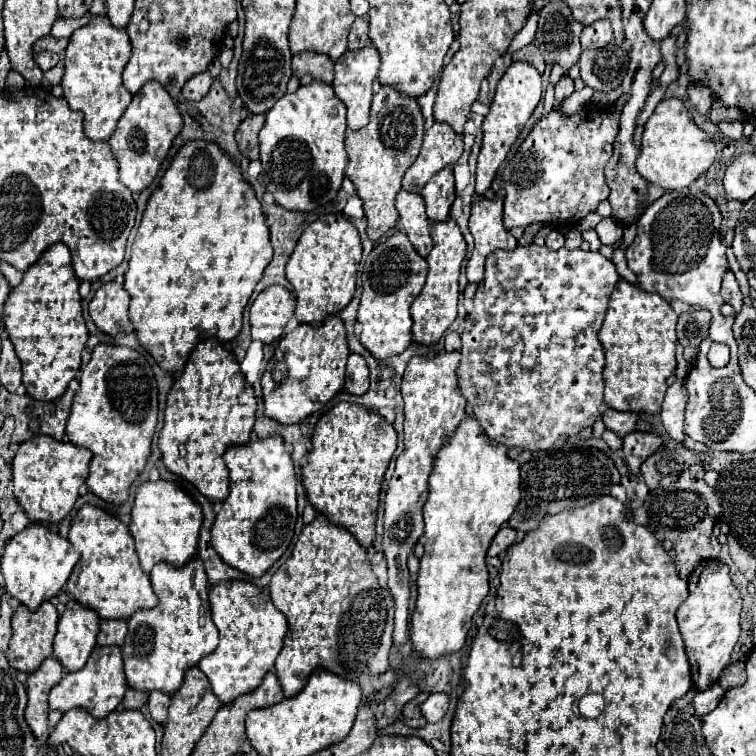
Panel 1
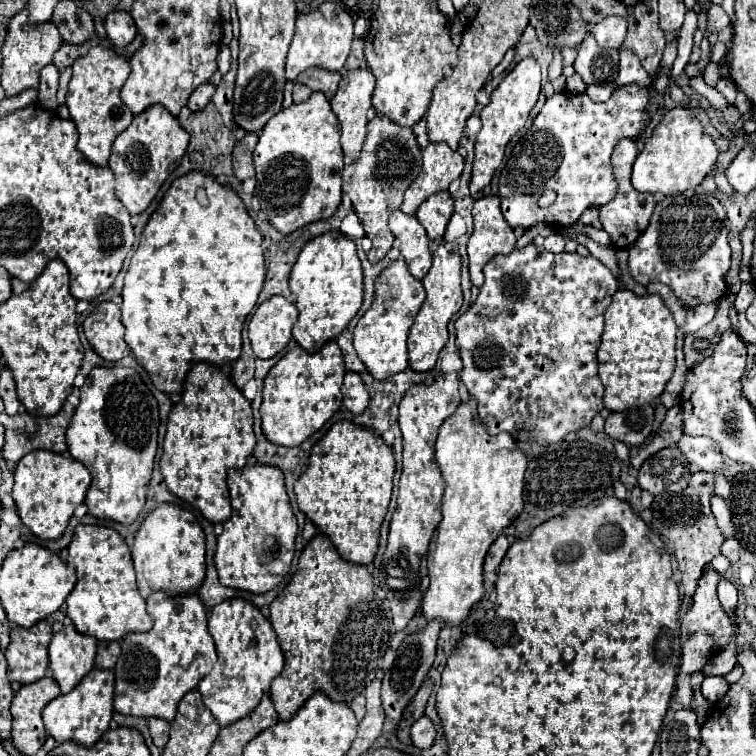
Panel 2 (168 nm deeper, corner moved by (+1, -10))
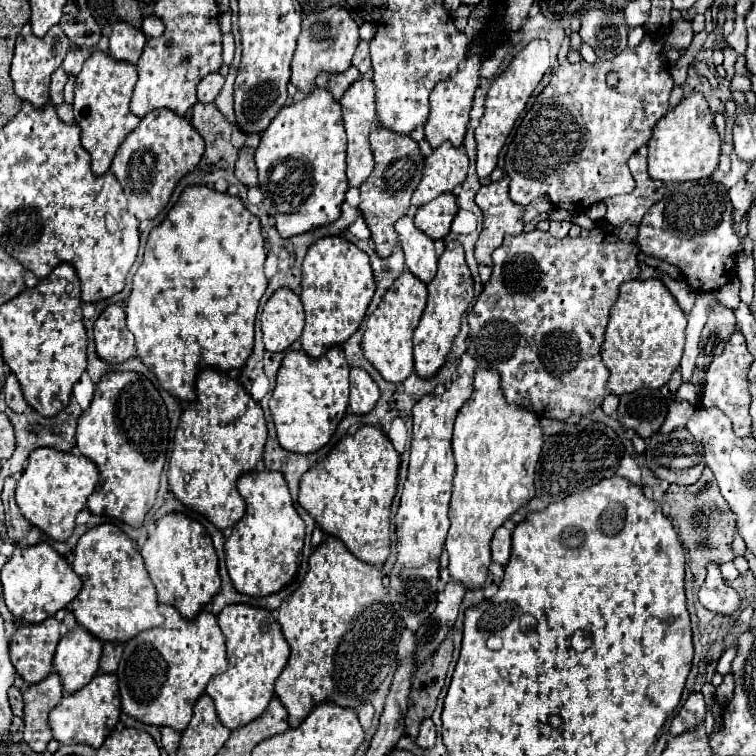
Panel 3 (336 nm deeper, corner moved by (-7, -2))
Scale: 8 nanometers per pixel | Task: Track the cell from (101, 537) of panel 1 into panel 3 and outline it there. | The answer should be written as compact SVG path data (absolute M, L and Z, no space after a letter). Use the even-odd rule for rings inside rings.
M104 523L86 531L74 549L72 569L82 579L82 591L72 601L72 613L86 631L96 635L100 641L130 641L146 629L160 627L164 617L158 611L156 587L150 583L142 555L126 533Z

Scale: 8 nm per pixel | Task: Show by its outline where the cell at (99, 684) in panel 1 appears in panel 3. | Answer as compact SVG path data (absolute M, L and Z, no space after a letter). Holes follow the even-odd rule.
M100 673L96 675L84 689L66 695L52 711L50 711L50 729L58 743L72 745L84 743L98 749L104 739L110 735L114 725L120 719L120 695L118 695L118 681L116 675Z

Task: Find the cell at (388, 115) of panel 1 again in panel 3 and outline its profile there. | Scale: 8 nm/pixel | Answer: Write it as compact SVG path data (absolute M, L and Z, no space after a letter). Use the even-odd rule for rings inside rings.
M380 125L370 133L370 147L376 165L372 175L360 187L360 211L372 233L376 253L380 257L390 257L394 247L398 245L398 233L394 231L394 223L410 211L412 193L422 179L424 157L420 155L418 143L412 141L408 135L392 133L390 129L384 129Z

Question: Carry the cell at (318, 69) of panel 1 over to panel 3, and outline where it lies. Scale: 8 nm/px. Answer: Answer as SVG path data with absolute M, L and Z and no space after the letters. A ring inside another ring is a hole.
M350 67L350 69L344 71L344 73L334 73L334 75L322 73L322 75L318 75L318 79L316 79L316 87L330 91L332 97L334 97L334 101L340 101L342 95L346 93L346 89L348 89L358 77L360 77L360 71L354 69L354 67Z

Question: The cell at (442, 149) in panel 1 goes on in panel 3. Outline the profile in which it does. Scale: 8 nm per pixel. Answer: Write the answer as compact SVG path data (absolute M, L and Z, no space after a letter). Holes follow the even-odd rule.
M442 143L426 159L422 181L412 195L412 207L422 207L442 193L452 193L456 185L464 183L466 173L468 157L450 143Z

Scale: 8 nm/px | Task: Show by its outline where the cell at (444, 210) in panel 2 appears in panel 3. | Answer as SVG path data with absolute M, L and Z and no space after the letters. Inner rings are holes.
M444 193L432 199L430 203L422 205L414 215L414 223L420 231L424 231L426 235L430 235L430 239L436 241L444 239L450 233L450 223L456 213L458 213L456 197L452 193Z

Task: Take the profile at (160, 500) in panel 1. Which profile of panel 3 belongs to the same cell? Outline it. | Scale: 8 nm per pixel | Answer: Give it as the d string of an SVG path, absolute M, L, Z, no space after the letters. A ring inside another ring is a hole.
M182 513L164 515L156 523L156 529L142 547L142 557L158 591L158 601L176 607L186 619L194 619L194 615L204 611L220 591L218 557L212 539L198 521Z

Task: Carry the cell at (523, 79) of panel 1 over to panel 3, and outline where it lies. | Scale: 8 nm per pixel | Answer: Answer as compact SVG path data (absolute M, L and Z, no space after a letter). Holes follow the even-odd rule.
M536 39L530 41L522 51L516 53L516 57L512 59L512 63L494 77L490 91L486 95L486 111L480 119L480 125L474 131L476 137L476 173L478 177L488 177L494 167L496 167L496 159L498 153L510 133L510 129L514 127L516 119L520 117L520 111L524 109L526 101L530 99L530 93L534 91L534 87L540 83L542 75L546 73L546 69L550 67L550 51L548 51L548 41Z

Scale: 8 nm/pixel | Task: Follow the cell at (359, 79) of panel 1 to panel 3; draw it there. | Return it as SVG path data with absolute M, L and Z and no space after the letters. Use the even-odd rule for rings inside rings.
M360 77L358 83L352 83L352 87L346 91L346 95L340 99L342 107L342 119L344 129L348 133L348 157L346 157L346 177L350 187L360 187L374 169L374 159L368 143L368 135L376 125L376 107L374 107L374 83L366 77Z

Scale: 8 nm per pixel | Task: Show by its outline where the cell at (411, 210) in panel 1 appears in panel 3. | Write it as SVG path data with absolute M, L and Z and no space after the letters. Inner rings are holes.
M410 215L398 219L396 233L400 239L400 247L404 249L406 255L408 271L416 275L420 281L430 283L436 275L436 261L438 261L434 253L434 241L426 233L418 231Z

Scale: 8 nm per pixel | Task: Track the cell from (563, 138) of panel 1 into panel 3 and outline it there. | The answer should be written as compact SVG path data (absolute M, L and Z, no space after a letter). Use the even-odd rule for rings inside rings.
M644 35L640 45L626 47L614 59L596 59L592 65L586 61L564 61L552 69L548 87L544 87L534 105L522 117L506 151L506 173L510 177L510 197L514 203L528 205L534 197L544 195L554 207L576 215L588 211L592 203L604 201L606 197L634 191L636 183L628 169L628 159L648 143L654 123L666 115L668 97L674 87L662 49L662 37L654 39L652 35ZM608 71L620 75L620 83L614 89L606 85Z

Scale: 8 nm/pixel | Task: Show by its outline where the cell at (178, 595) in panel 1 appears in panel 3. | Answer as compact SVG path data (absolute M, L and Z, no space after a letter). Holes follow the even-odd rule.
M164 603L160 605L160 613L166 619L162 627L144 631L124 643L124 657L116 671L122 711L146 725L172 727L182 733L190 723L192 707L198 697L204 695L208 681L228 667L224 635L216 617L208 611L202 611L194 621L188 621L174 607Z

